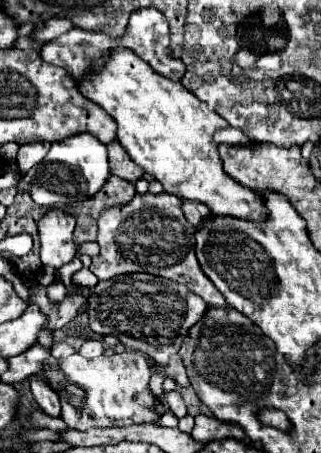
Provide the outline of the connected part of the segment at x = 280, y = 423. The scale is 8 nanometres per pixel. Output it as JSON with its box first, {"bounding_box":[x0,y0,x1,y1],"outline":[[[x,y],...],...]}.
{"bounding_box":[258,409,290,431],"outline":[[[260,409],[258,411],[258,419],[264,423],[264,425],[270,425],[270,427],[276,427],[276,429],[282,429],[282,431],[290,431],[290,419],[278,411],[278,409]]]}

